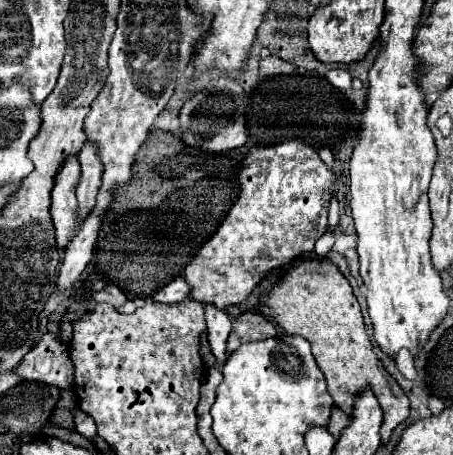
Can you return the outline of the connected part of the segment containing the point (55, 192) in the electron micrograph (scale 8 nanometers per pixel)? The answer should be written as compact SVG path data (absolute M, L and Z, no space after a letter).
M77 155L67 157L55 175L55 185L51 189L51 219L59 247L67 245L67 237L71 237L71 229L75 229L75 189L79 185L79 177L81 165Z

